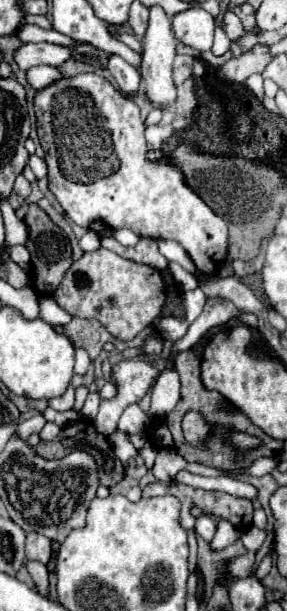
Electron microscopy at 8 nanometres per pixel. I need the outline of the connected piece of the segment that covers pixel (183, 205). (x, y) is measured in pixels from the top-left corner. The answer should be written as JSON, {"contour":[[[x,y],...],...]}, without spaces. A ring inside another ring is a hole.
{"contour":[[[82,73],[40,89],[34,97],[34,113],[46,153],[48,187],[76,225],[88,227],[90,221],[102,221],[112,229],[126,227],[140,237],[174,239],[206,275],[224,263],[228,225],[184,183],[174,161],[146,161],[140,109],[130,97],[116,91],[104,77]]]}

